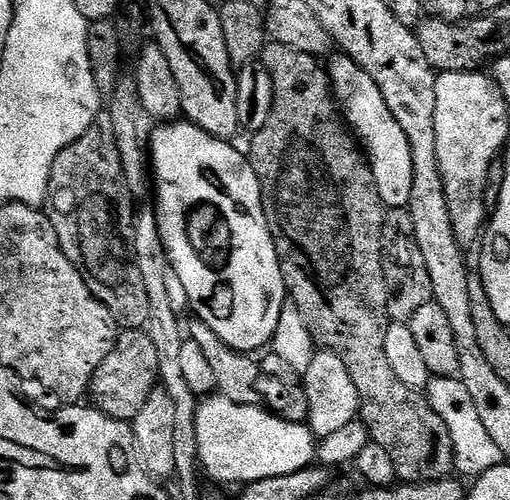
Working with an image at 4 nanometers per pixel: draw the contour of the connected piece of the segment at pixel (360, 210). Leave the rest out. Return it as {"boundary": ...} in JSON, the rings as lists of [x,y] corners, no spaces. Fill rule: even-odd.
{"boundary":[[[271,40],[263,48],[261,61],[271,73],[275,103],[265,128],[254,131],[249,157],[255,163],[263,185],[267,220],[271,223],[271,234],[275,238],[290,297],[307,321],[311,337],[345,360],[345,366],[357,384],[361,414],[370,430],[370,437],[388,450],[398,477],[407,484],[446,478],[454,471],[451,469],[457,457],[449,428],[420,391],[397,380],[397,372],[393,372],[385,348],[389,325],[387,305],[391,302],[391,294],[387,291],[389,270],[383,267],[388,211],[377,192],[371,163],[341,113],[330,73],[324,63],[323,66],[319,63],[322,61],[316,55],[297,52],[297,48]]]}

